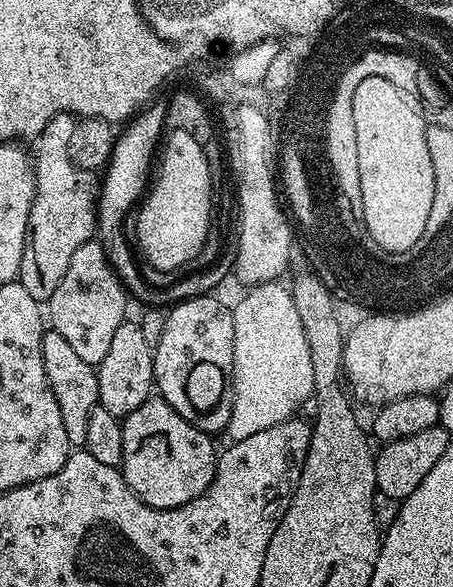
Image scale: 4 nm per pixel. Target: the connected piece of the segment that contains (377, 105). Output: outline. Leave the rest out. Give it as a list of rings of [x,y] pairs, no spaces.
[[[372,76],[363,78],[363,82],[355,89],[354,96],[354,124],[355,139],[359,150],[359,181],[362,186],[362,204],[363,218],[366,219],[367,230],[370,231],[371,238],[385,251],[393,253],[409,254],[421,244],[421,235],[427,226],[427,218],[431,214],[431,206],[437,201],[437,179],[435,178],[435,166],[431,162],[431,150],[427,150],[427,120],[417,113],[417,108],[412,104],[414,102],[403,90],[399,90],[393,83],[387,82],[384,78]]]

